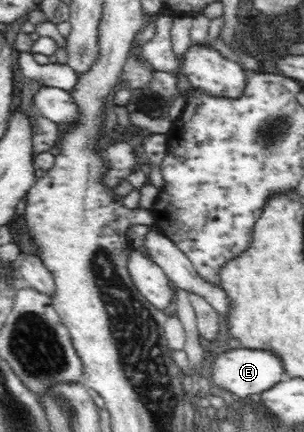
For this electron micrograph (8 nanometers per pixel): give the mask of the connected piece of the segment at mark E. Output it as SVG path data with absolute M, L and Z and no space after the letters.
M242 347L230 349L218 354L211 365L212 376L210 381L214 390L218 387L224 388L238 399L248 396L257 397L287 378L285 364L282 363L281 356L272 349Z

